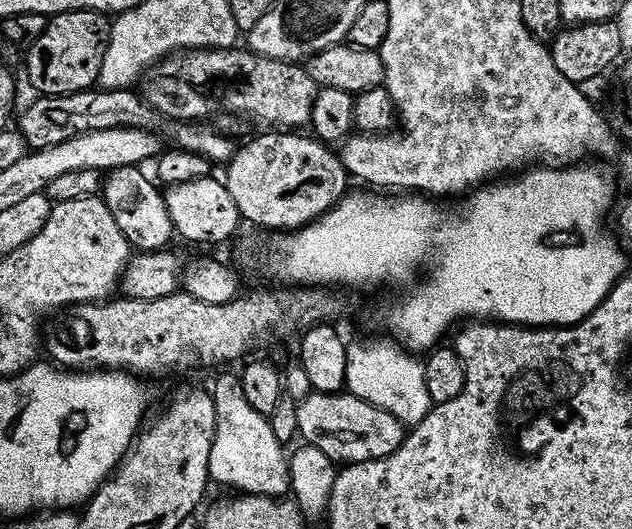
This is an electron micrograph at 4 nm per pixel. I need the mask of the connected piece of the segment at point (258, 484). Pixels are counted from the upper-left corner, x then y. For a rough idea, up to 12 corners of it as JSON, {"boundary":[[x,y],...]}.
{"boundary":[[235,371],[210,385],[209,477],[232,490],[289,491],[286,448]]}

